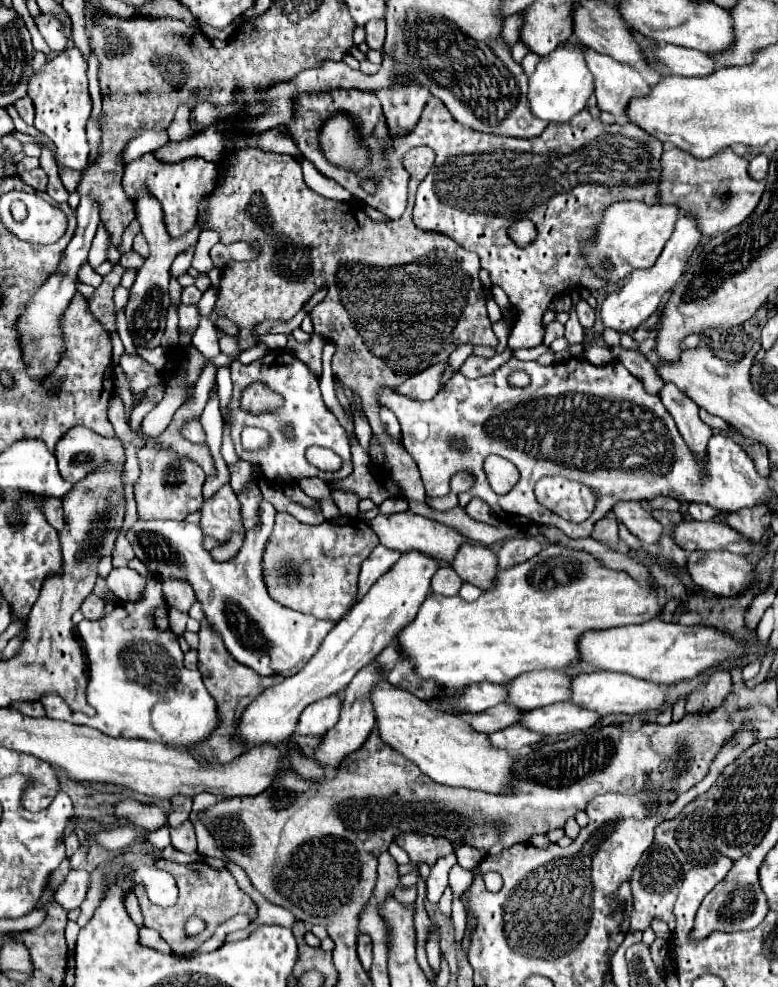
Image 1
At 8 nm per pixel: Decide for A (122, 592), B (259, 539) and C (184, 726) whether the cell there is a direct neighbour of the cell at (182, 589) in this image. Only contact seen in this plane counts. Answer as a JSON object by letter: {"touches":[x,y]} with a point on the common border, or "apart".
{"A":"apart","B":{"touches":[186,581]},"C":{"touches":[163,596]}}

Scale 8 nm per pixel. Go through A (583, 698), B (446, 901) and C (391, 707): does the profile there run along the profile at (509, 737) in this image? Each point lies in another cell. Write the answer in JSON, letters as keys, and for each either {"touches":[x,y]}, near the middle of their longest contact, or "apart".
{"A":"apart","B":"apart","C":{"touches":[497,747]}}

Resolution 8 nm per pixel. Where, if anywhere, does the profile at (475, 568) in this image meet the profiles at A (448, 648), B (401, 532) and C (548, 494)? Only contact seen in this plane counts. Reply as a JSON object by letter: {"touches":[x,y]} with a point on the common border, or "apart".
{"A":{"touches":[493,581]},"B":{"touches":[456,552]},"C":"apart"}

